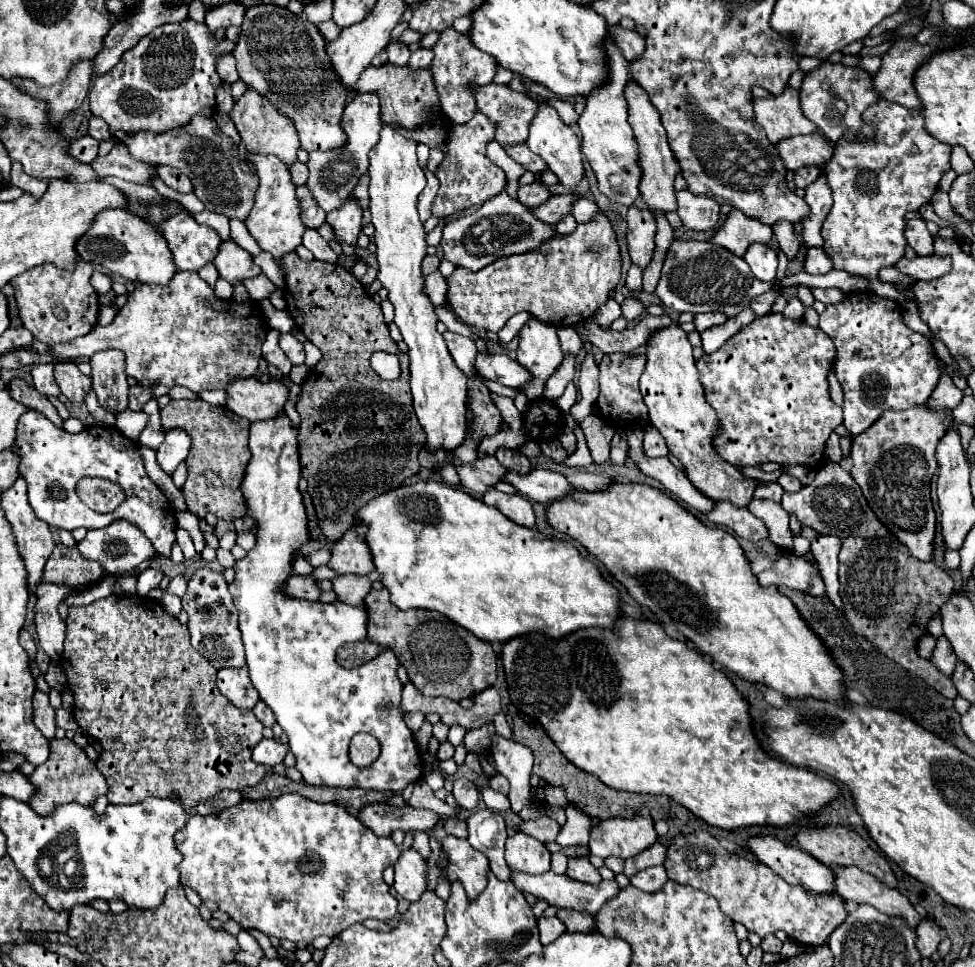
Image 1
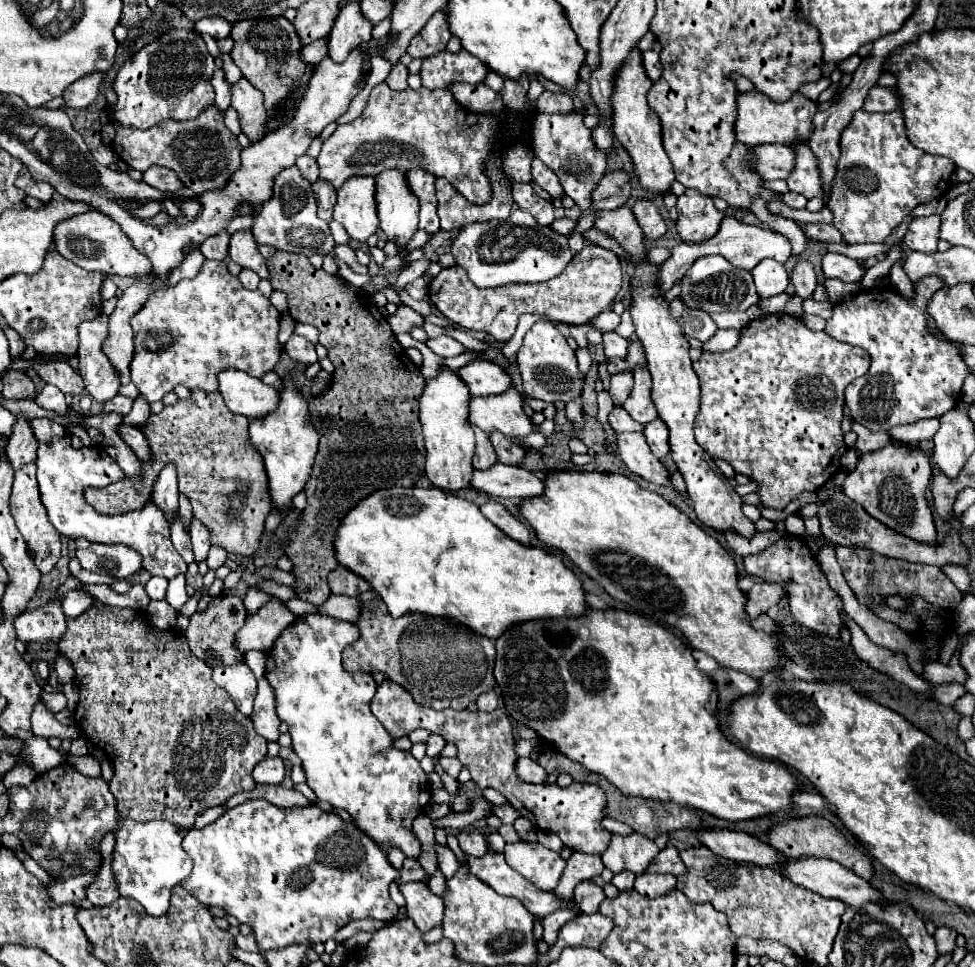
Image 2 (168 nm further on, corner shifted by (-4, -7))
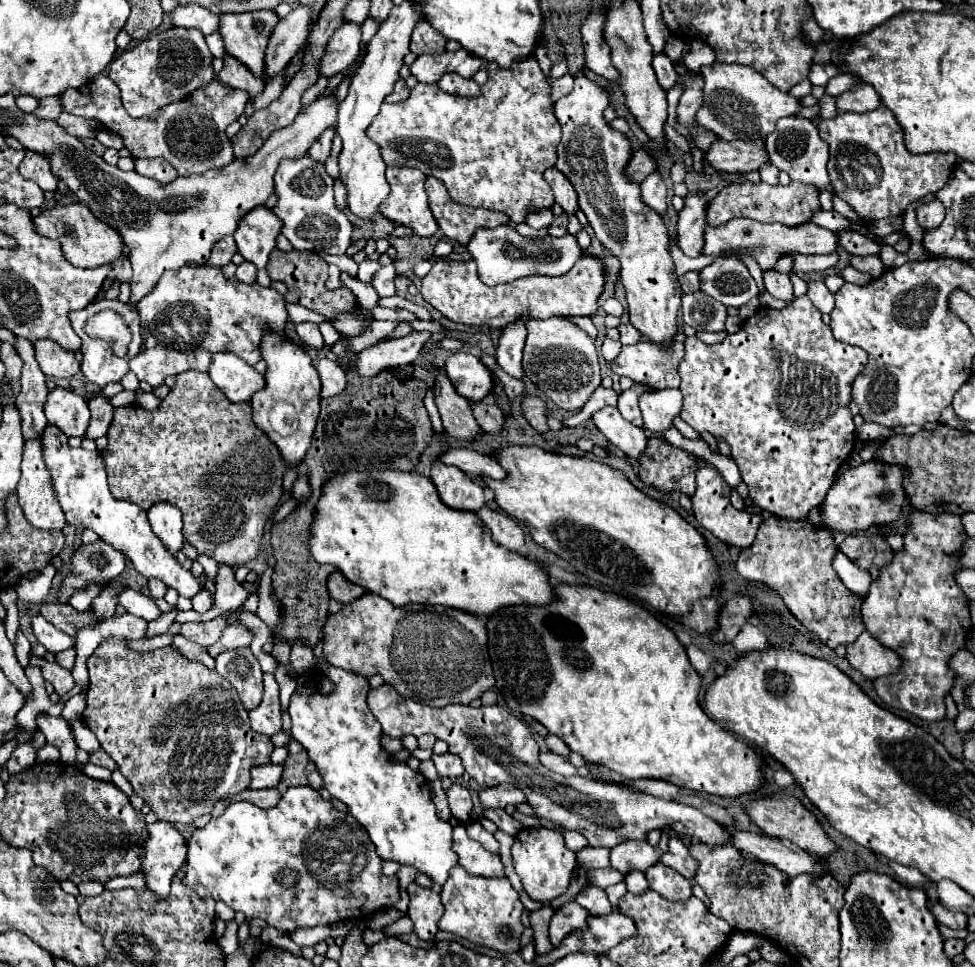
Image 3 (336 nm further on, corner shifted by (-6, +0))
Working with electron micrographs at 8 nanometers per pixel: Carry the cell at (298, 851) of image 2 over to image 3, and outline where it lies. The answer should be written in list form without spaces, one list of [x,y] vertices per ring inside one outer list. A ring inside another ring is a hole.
[[[297,785],[297,787],[289,787],[283,795],[277,807],[273,809],[259,809],[247,801],[241,803],[233,803],[227,807],[227,811],[221,817],[213,817],[203,829],[195,829],[191,841],[187,843],[189,851],[187,851],[187,875],[183,879],[183,883],[191,889],[195,889],[195,893],[199,897],[213,897],[215,901],[223,901],[225,905],[229,905],[233,911],[241,911],[245,913],[245,917],[261,917],[265,919],[271,927],[281,929],[285,933],[295,931],[297,927],[315,927],[315,925],[333,925],[337,921],[349,919],[355,921],[363,915],[369,915],[381,907],[391,907],[395,901],[399,901],[399,883],[397,877],[385,877],[381,873],[381,859],[375,853],[375,847],[367,835],[367,831],[355,821],[353,815],[349,813],[341,813],[337,811],[329,801],[325,801],[313,787],[309,785]]]

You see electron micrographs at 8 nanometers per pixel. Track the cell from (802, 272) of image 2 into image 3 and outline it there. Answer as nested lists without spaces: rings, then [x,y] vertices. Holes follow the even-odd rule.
[[[809,281],[807,297],[813,301],[813,305],[815,305],[821,313],[831,313],[833,307],[835,307],[835,297],[833,297],[833,293],[825,287],[823,281]]]

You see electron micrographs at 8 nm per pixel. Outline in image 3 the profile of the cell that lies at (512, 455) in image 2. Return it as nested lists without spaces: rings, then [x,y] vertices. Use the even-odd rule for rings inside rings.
[[[477,401],[471,405],[471,413],[477,425],[487,433],[499,433],[503,425],[501,409],[493,401]]]

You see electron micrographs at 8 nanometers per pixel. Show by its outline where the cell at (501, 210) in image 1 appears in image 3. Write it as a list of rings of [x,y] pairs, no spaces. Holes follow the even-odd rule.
[[[507,225],[475,231],[467,249],[473,255],[479,269],[479,277],[485,285],[509,283],[509,281],[515,281],[519,277],[529,277],[529,275],[553,275],[553,277],[565,275],[583,255],[583,249],[579,247],[577,239],[569,233],[557,239],[545,237],[537,241],[537,239],[521,237],[513,227],[507,227]]]

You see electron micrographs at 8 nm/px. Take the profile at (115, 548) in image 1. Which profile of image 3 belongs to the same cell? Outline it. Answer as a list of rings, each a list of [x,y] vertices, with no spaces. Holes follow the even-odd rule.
[[[105,541],[81,545],[71,557],[71,573],[59,585],[57,603],[69,603],[71,595],[85,589],[87,585],[107,585],[111,579],[121,575],[125,569],[125,557]]]

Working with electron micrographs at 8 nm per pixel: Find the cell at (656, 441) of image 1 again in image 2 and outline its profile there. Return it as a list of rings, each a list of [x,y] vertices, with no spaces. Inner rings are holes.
[[[657,418],[657,420],[653,420],[645,426],[643,434],[647,438],[647,444],[649,444],[651,452],[659,460],[663,460],[669,454],[669,430],[667,430],[667,426]]]

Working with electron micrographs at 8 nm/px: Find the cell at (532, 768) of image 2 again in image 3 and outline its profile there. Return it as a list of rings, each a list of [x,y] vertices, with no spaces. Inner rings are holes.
[[[541,753],[541,763],[547,769],[551,769],[551,771],[563,775],[563,777],[571,777],[571,775],[577,773],[577,769],[569,763],[567,757],[561,757],[561,755],[555,755],[555,753]]]

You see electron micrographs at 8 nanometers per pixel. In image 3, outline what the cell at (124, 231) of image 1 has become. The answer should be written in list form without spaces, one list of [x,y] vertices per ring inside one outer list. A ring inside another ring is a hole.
[[[67,203],[67,205],[57,205],[51,209],[41,211],[39,215],[33,217],[33,227],[39,235],[57,239],[63,251],[63,257],[75,267],[99,267],[103,263],[113,263],[121,253],[123,253],[123,241],[119,239],[117,231],[113,231],[109,225],[99,221],[89,207],[81,203]]]

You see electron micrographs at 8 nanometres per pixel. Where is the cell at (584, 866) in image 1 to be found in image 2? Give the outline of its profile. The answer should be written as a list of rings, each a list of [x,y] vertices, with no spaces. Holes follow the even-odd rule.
[[[583,880],[575,886],[575,902],[585,914],[597,912],[599,904],[605,900],[605,892],[593,880]]]

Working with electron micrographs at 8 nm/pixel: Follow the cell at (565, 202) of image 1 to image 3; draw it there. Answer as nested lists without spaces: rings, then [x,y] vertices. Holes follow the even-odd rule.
[[[639,149],[631,157],[631,163],[627,167],[627,177],[631,177],[633,181],[641,183],[655,169],[657,169],[657,163],[653,161],[653,157],[645,149]]]

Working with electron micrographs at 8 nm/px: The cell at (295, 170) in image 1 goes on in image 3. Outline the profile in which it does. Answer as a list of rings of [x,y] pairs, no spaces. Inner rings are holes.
[[[327,127],[327,131],[323,131],[323,135],[319,135],[319,139],[315,139],[315,143],[311,143],[307,155],[313,157],[315,161],[323,163],[331,151],[331,137],[335,137],[335,127]]]

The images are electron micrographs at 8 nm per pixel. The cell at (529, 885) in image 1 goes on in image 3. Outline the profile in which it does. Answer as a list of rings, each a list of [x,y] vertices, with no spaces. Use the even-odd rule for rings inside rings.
[[[463,825],[453,827],[453,845],[451,849],[459,857],[459,865],[469,871],[471,875],[481,875],[481,877],[505,877],[503,863],[499,855],[493,855],[485,851],[477,841],[469,839],[465,833]]]

